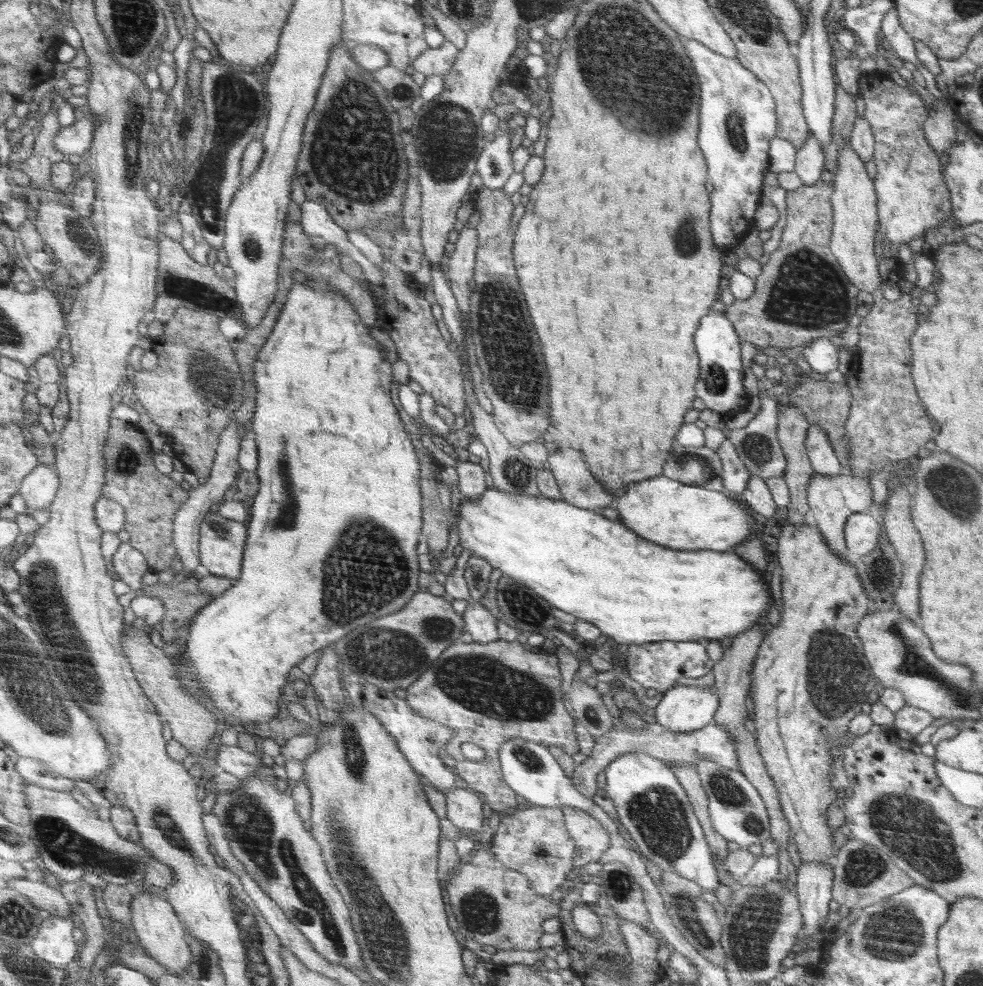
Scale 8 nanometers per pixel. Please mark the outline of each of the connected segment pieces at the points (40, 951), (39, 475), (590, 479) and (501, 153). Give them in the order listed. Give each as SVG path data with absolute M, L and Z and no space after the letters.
M50 916L41 924L41 929L28 946L54 968L65 970L76 958L78 946L72 938L72 930L77 926L76 916Z
M42 464L26 476L21 485L20 497L26 503L26 516L33 516L35 511L48 509L50 503L54 501L59 488L59 478L53 466Z
M574 448L550 452L545 468L552 472L562 500L578 508L598 511L610 507L610 502L614 500L614 496L588 472L582 452Z
M513 129L511 133L496 136L483 148L480 158L476 159L478 162L476 168L478 168L478 174L480 174L485 188L492 190L502 188L514 172L510 152Z

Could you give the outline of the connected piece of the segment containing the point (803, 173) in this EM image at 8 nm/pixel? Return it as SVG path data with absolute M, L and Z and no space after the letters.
M811 134L806 144L797 150L793 171L804 185L813 185L822 177L824 170L824 151L821 142Z

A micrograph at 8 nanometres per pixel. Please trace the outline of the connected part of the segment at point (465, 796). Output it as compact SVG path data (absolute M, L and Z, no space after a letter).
M458 787L446 794L447 817L463 830L460 836L472 836L481 832L483 826L482 797L470 788Z

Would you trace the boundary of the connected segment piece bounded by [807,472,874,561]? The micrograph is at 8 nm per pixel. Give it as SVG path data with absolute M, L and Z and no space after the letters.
M844 472L834 477L820 476L815 474L810 480L807 488L807 503L809 504L810 520L813 525L821 530L829 547L846 561L852 561L845 543L844 526L848 518L855 513L868 511L874 503L872 501L872 490L869 480L854 478Z

